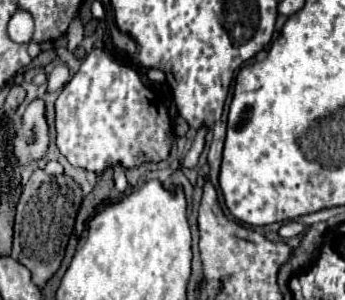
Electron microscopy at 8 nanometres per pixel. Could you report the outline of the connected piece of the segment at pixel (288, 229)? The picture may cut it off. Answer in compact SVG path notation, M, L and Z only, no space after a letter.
M290 221L290 223L282 225L280 235L282 235L284 239L292 239L292 237L298 237L302 231L304 231L304 225L302 225L302 223L298 223L298 221Z

